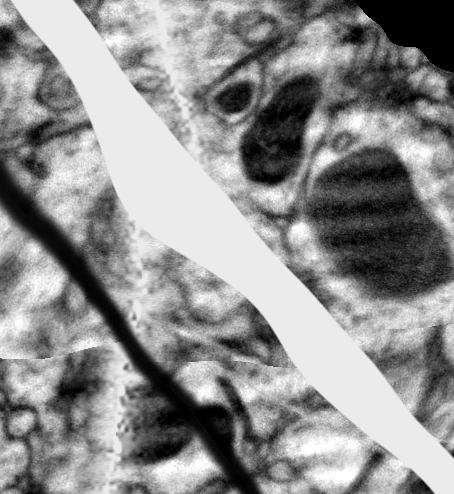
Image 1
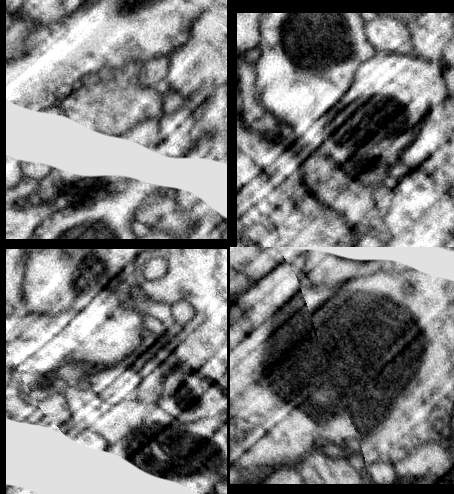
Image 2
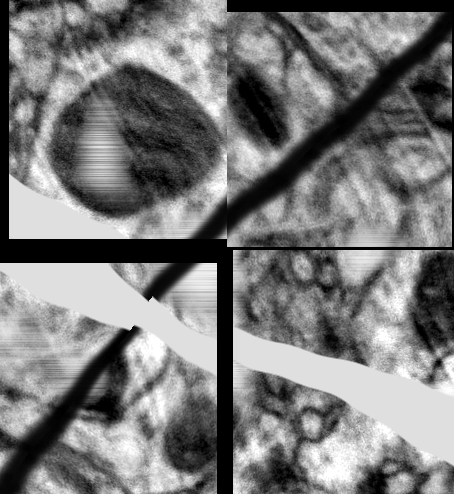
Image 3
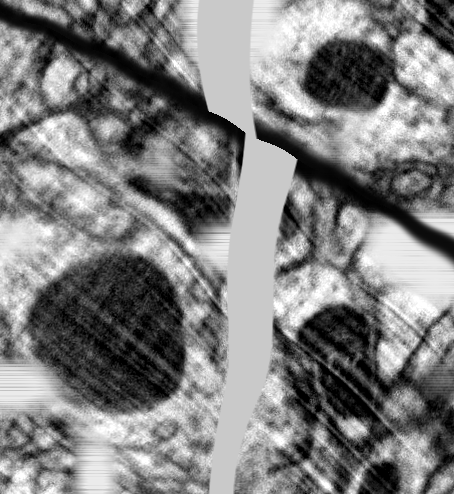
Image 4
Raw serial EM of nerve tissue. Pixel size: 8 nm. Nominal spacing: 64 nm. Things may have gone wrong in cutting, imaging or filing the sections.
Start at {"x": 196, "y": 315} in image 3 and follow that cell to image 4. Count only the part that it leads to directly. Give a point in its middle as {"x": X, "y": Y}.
{"x": 354, "y": 225}

